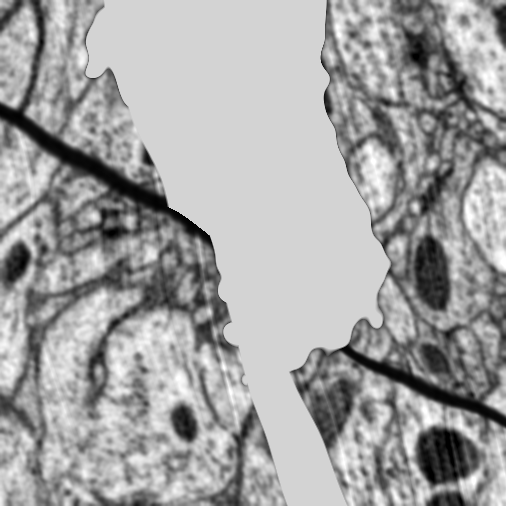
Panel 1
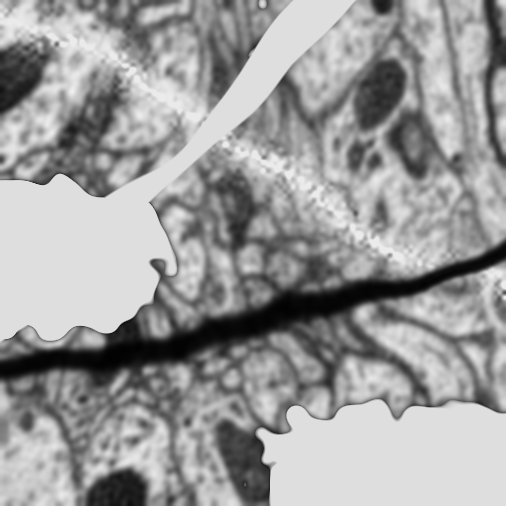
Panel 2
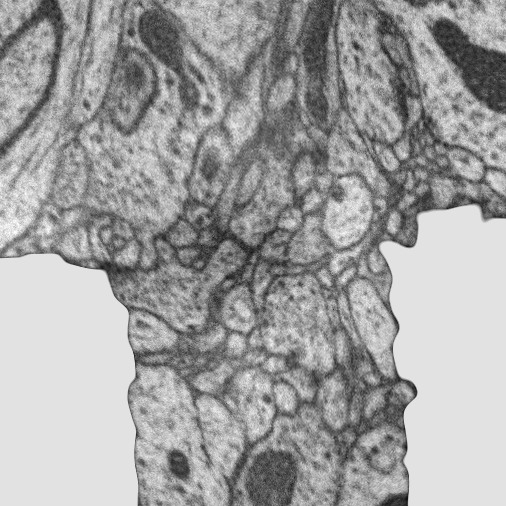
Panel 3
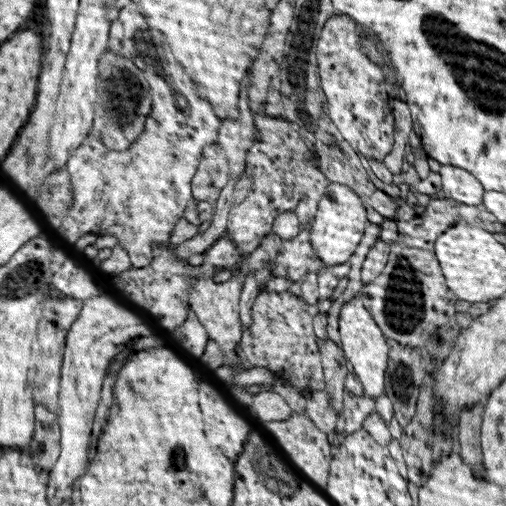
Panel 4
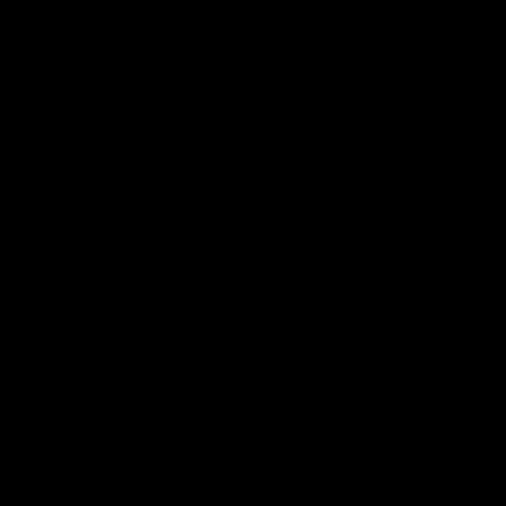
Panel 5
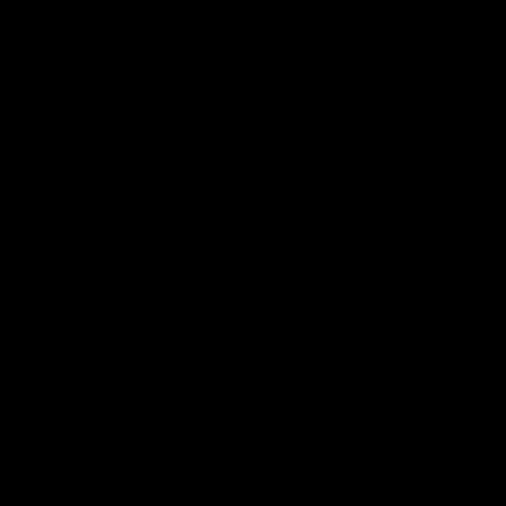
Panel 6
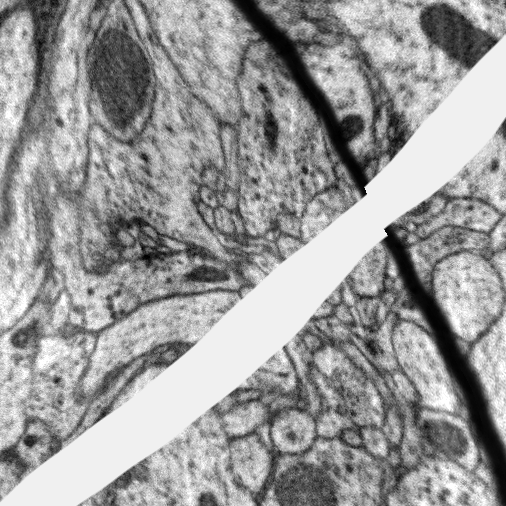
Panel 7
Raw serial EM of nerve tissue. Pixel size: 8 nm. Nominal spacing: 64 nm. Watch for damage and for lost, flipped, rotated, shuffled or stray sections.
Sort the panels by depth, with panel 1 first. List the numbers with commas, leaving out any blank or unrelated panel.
1, 2, 3, 4, 7

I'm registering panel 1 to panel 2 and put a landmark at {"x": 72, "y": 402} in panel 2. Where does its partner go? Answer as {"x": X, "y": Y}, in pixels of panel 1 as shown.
{"x": 468, "y": 385}

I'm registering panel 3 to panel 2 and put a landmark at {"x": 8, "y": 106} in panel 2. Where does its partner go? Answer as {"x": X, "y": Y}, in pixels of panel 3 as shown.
{"x": 498, "y": 106}

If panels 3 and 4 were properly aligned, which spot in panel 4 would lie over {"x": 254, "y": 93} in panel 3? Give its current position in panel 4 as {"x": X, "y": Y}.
{"x": 249, "y": 109}

